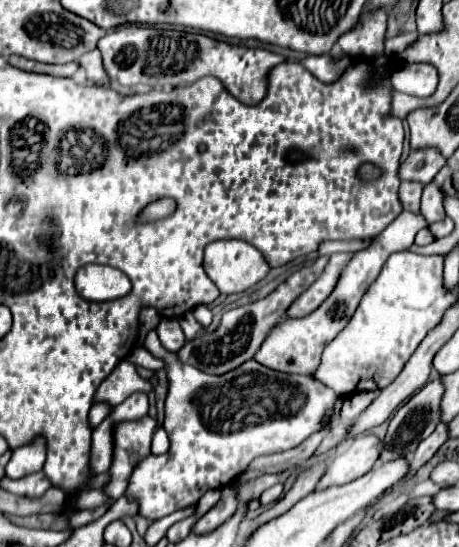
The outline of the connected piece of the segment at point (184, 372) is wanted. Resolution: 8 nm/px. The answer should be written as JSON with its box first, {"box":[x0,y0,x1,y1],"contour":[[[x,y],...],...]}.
{"box":[125,331,337,521],"contour":[[[157,331],[147,333],[145,347],[153,355],[157,355],[157,351],[163,351],[163,357],[167,359],[169,395],[165,401],[163,427],[169,435],[171,447],[167,453],[149,455],[137,465],[125,493],[129,495],[129,499],[139,501],[139,515],[151,521],[157,521],[177,509],[197,503],[207,489],[219,489],[219,487],[229,485],[249,467],[249,463],[255,457],[281,453],[281,451],[297,447],[301,441],[305,441],[311,433],[319,431],[329,421],[333,403],[337,399],[335,391],[331,391],[327,385],[319,383],[313,377],[277,373],[273,369],[263,367],[255,359],[245,361],[235,371],[229,371],[225,375],[203,373],[191,365],[179,363],[173,353],[165,351],[163,345],[159,343]]]}

